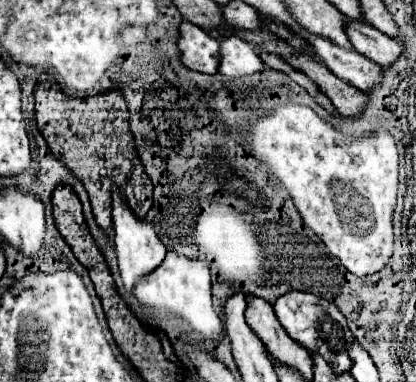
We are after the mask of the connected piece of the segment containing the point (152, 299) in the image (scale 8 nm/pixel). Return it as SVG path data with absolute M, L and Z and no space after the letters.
M168 252L164 262L154 272L150 272L150 276L144 276L136 284L134 296L146 314L172 314L180 320L186 320L194 334L204 336L204 340L220 342L224 336L224 326L212 308L210 270L206 262L194 262L176 252Z

